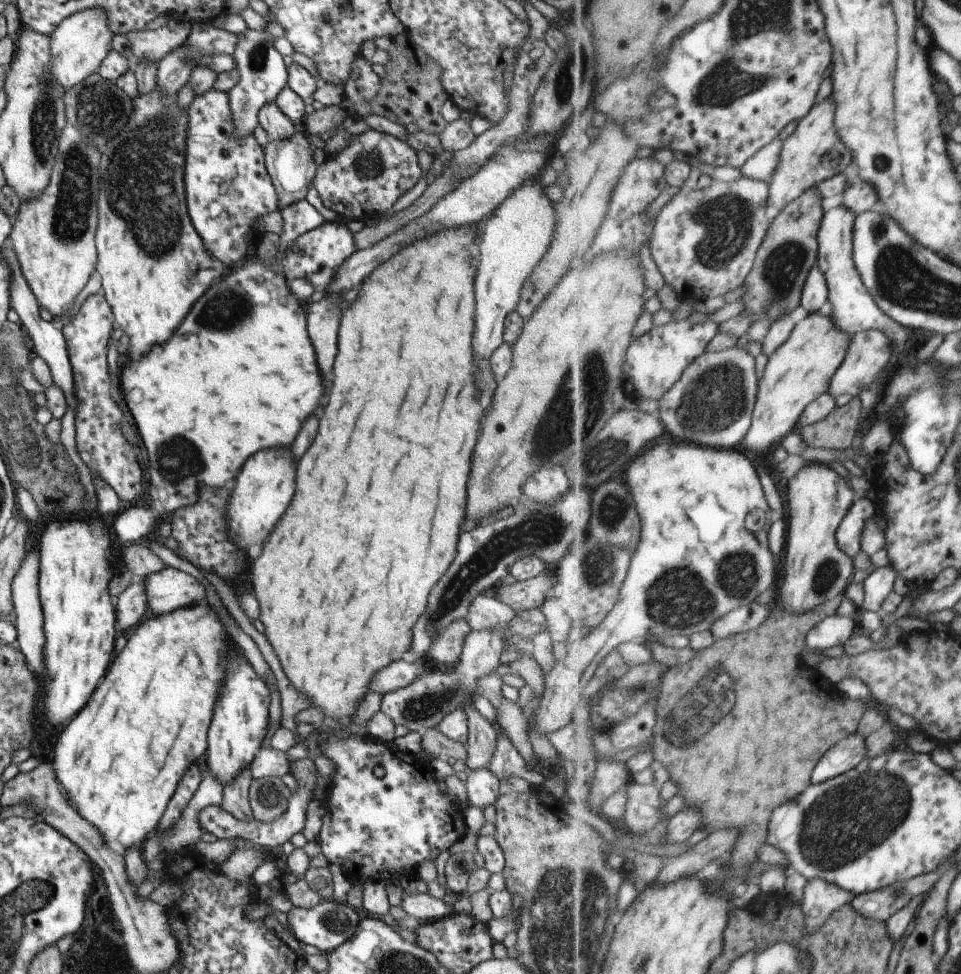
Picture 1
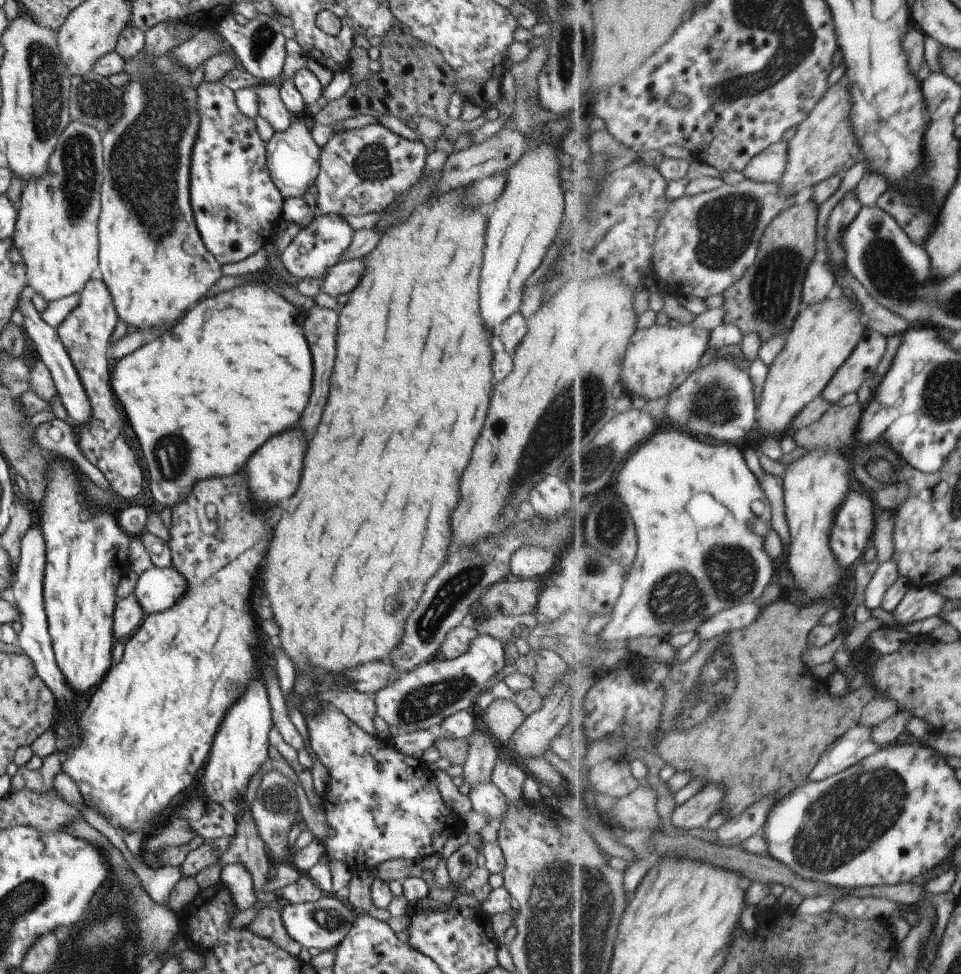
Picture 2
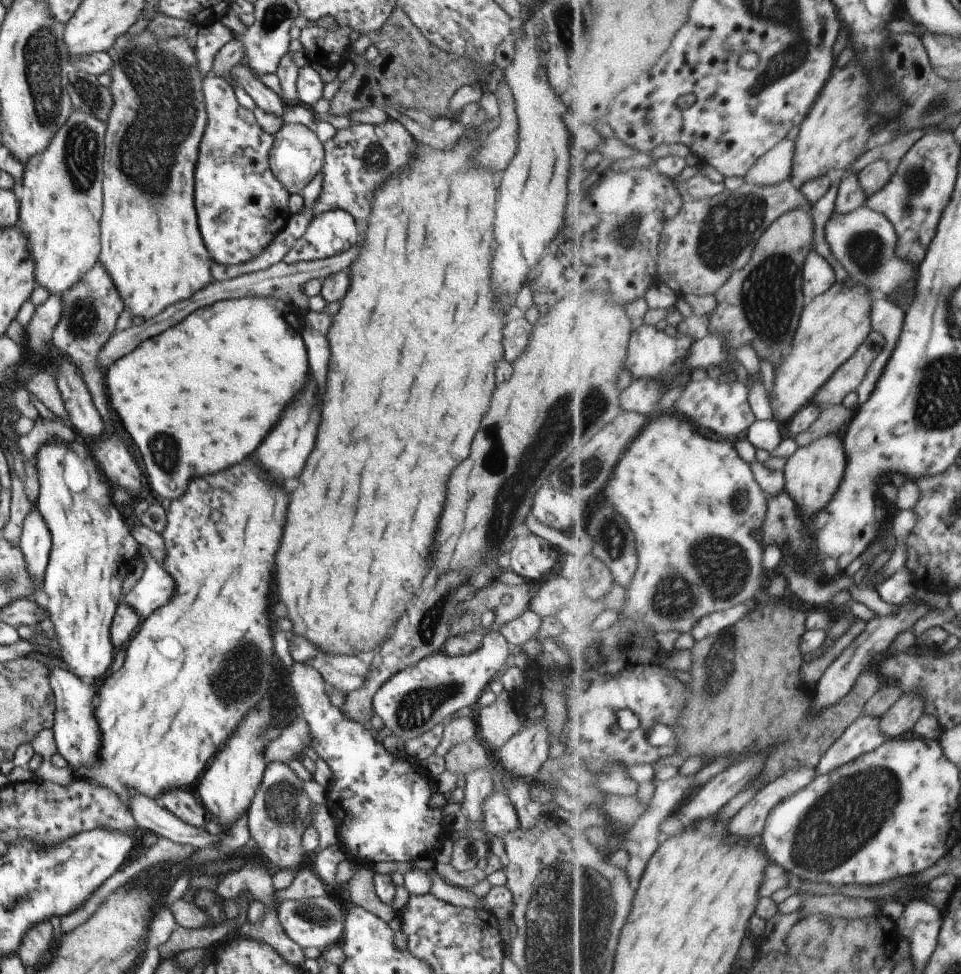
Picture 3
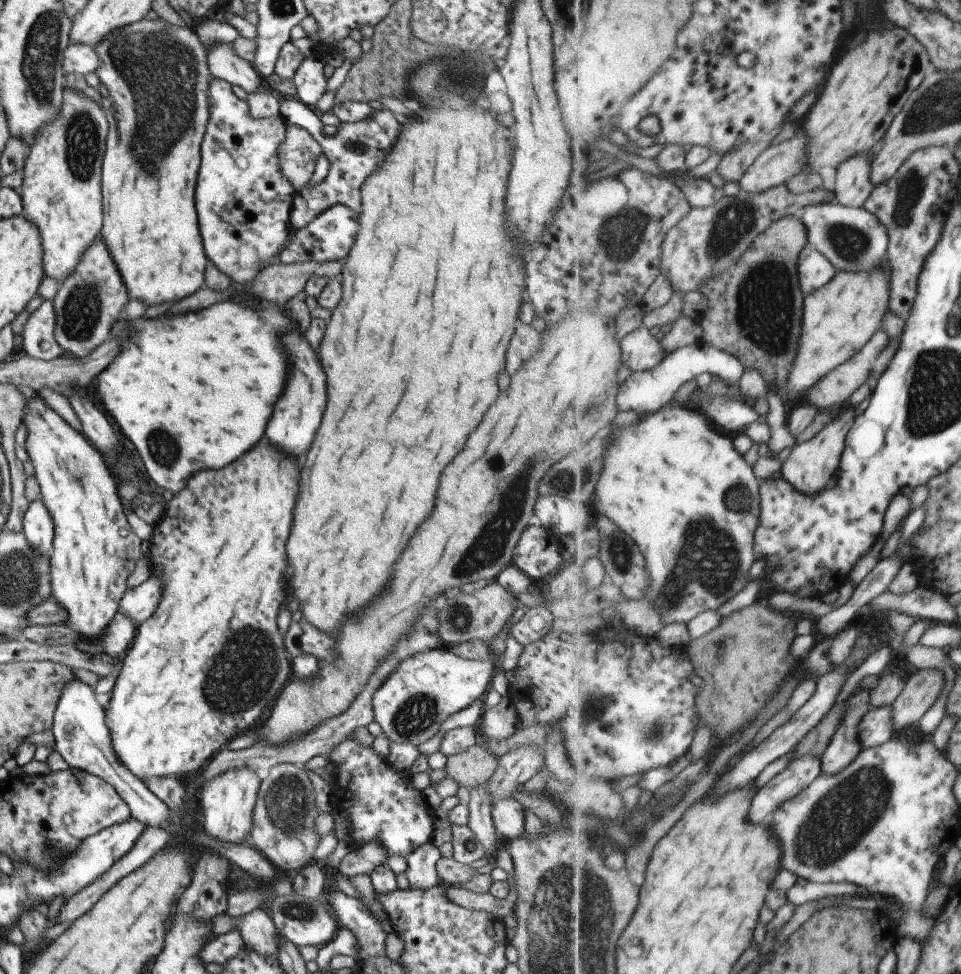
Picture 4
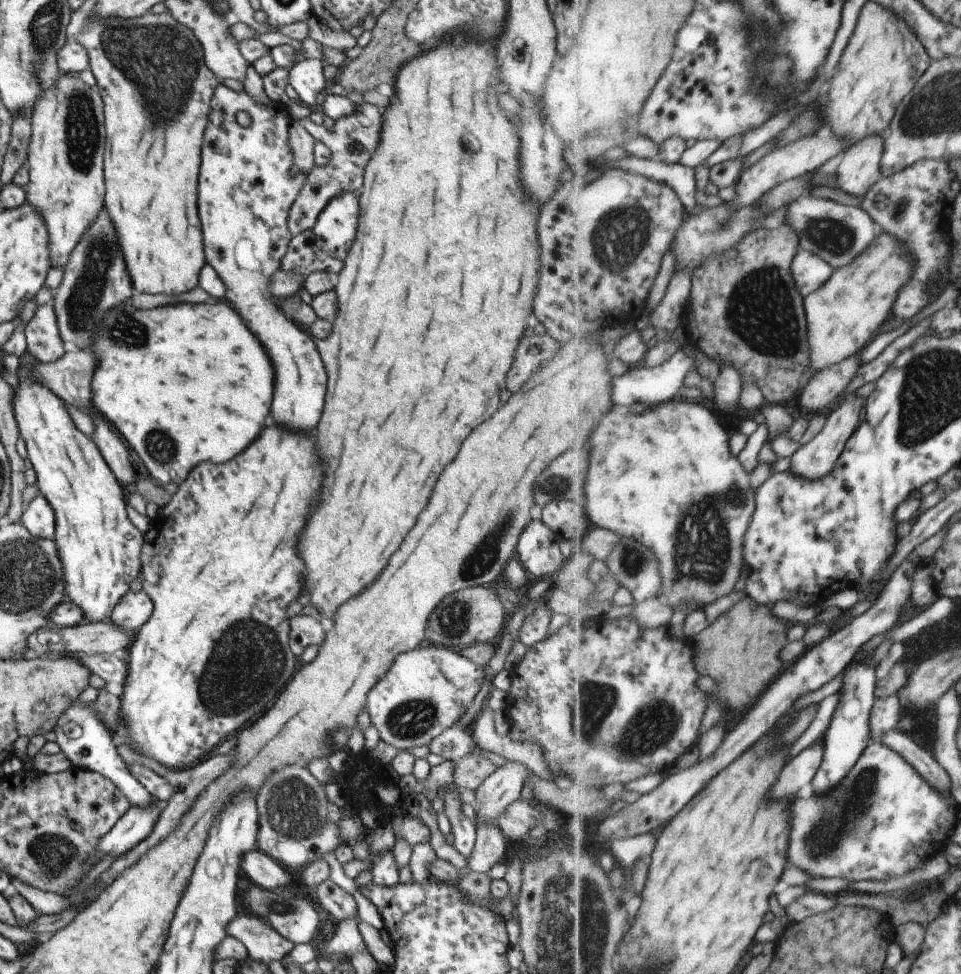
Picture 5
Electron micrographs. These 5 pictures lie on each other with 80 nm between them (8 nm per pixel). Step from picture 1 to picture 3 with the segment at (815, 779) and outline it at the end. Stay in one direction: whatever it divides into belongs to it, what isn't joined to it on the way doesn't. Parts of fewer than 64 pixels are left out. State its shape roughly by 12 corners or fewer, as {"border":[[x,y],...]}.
{"border":[[881,717],[850,724],[816,766],[818,776],[879,748]]}

